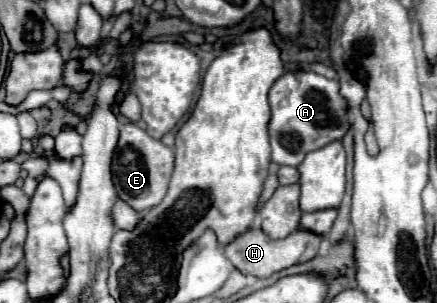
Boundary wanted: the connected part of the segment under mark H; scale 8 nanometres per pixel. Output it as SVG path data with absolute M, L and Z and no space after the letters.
M248 229L248 231L240 233L236 239L232 239L226 245L224 253L234 263L234 267L238 271L242 271L244 275L270 277L270 275L286 269L286 267L314 259L318 249L320 249L320 243L322 243L322 235L316 235L316 233L306 231L306 229L298 229L296 233L290 233L284 239L270 239L262 229Z

